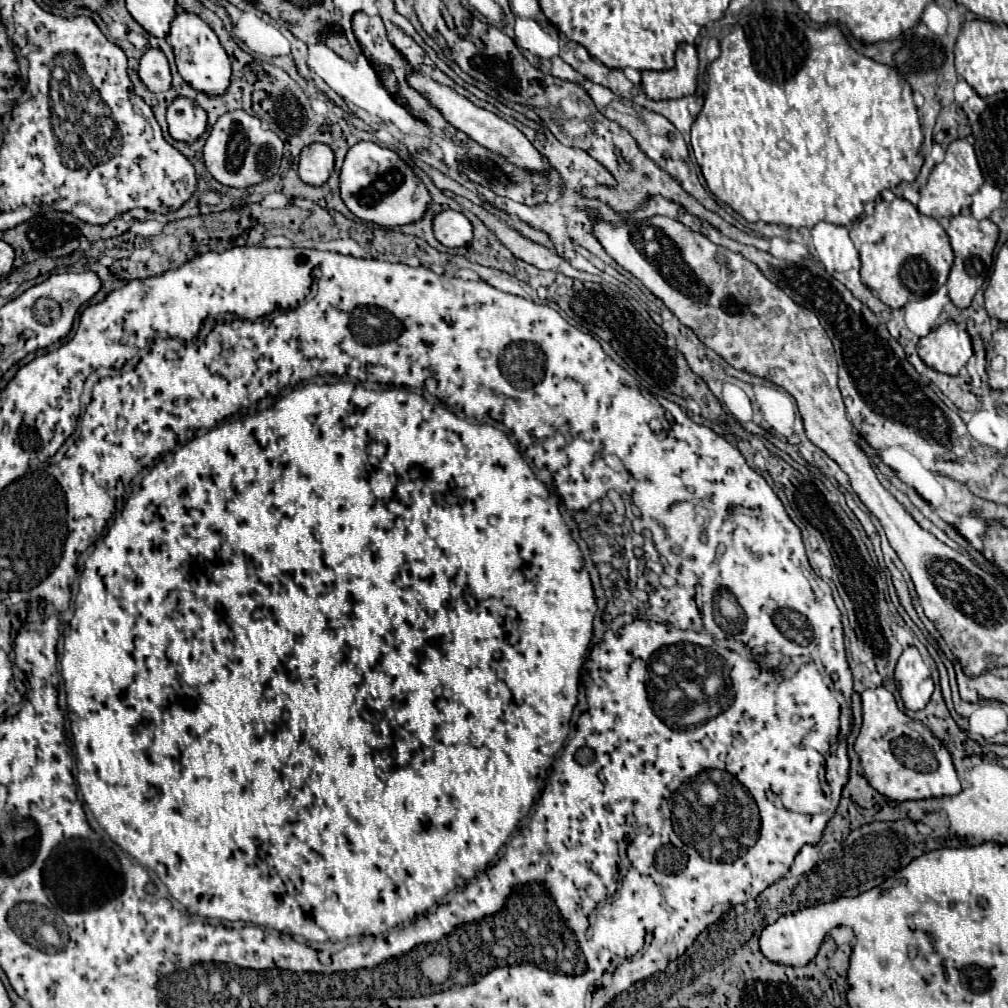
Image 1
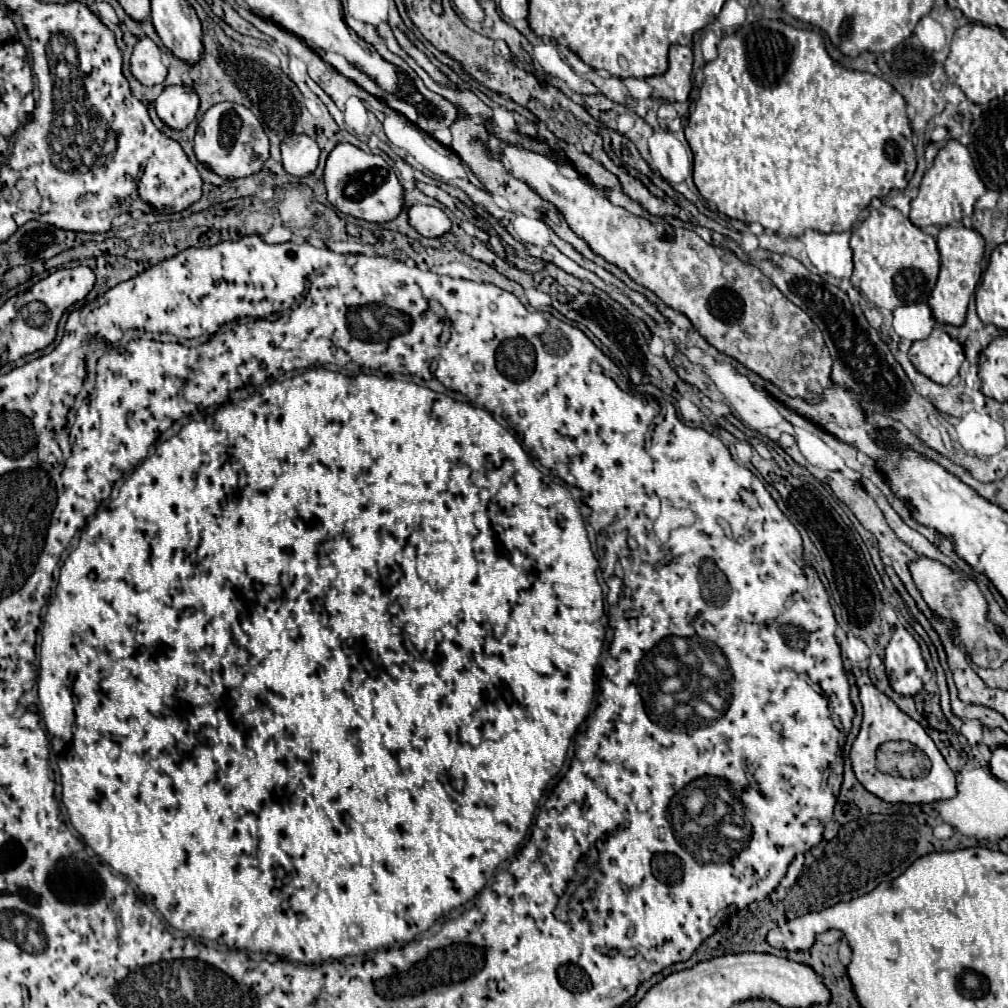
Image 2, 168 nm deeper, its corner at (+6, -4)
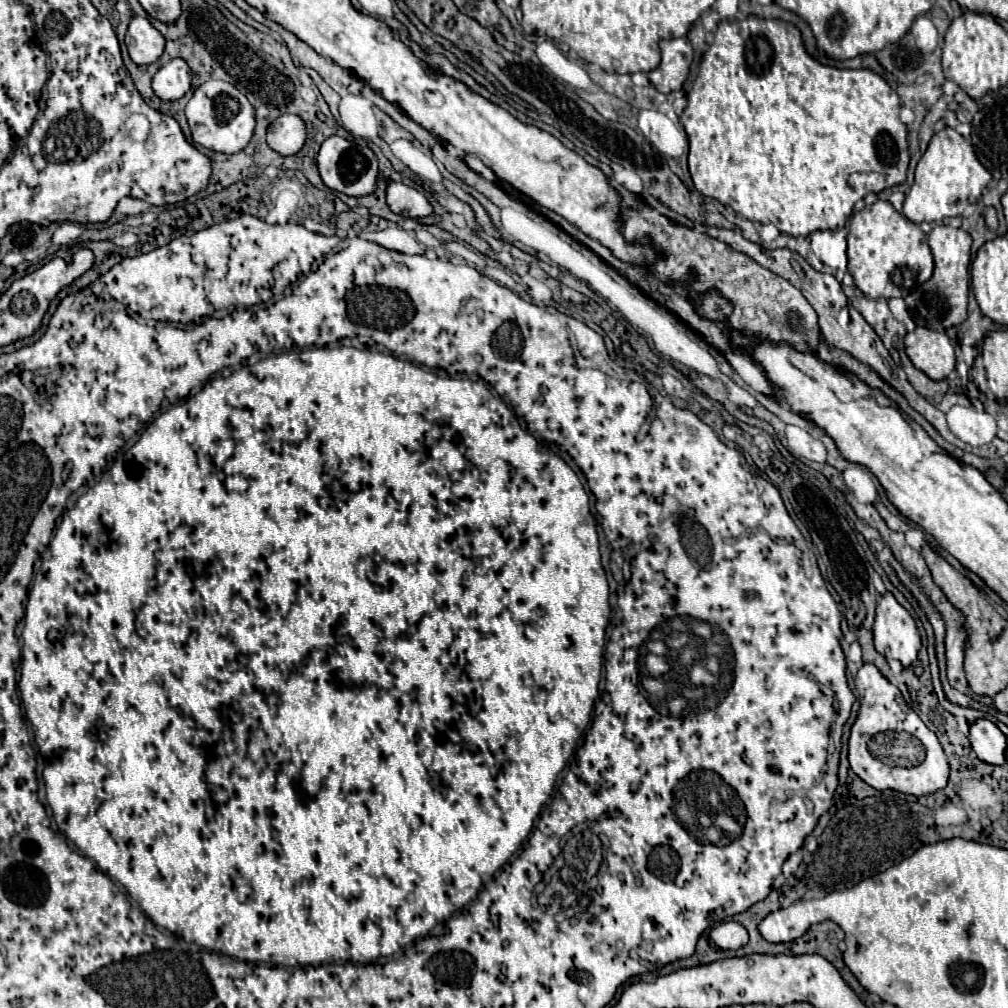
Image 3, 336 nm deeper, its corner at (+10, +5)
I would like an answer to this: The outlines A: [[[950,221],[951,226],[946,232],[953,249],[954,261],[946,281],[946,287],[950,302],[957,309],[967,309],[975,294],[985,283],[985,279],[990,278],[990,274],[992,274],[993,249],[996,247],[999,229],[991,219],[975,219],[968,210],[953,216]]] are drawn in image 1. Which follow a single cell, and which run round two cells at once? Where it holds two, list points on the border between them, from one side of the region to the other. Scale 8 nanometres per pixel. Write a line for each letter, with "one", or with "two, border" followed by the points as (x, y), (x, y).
A: one

